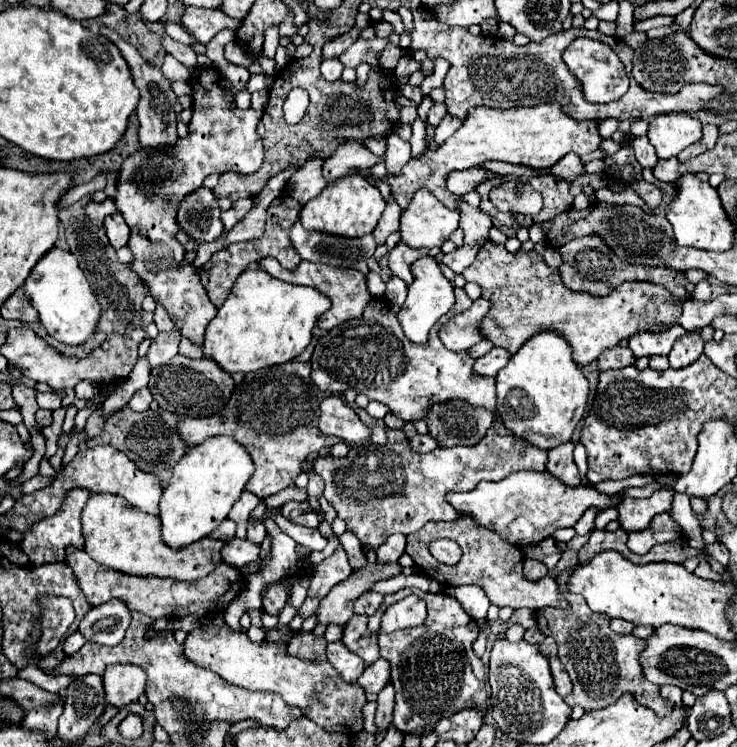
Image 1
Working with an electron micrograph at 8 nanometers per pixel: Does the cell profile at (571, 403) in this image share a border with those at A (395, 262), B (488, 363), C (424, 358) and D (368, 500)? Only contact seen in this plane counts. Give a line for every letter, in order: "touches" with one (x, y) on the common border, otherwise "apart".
A: apart
B: touches (503, 367)
C: touches (496, 395)
D: touches (519, 437)

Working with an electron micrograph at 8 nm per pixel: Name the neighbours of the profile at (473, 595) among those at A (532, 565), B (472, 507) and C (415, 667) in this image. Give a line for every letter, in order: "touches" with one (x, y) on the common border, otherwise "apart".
A: apart
B: apart
C: touches (461, 606)

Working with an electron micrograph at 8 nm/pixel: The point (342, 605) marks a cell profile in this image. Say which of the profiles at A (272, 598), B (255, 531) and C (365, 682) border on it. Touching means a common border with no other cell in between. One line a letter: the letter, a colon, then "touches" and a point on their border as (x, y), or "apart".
A: apart
B: apart
C: apart

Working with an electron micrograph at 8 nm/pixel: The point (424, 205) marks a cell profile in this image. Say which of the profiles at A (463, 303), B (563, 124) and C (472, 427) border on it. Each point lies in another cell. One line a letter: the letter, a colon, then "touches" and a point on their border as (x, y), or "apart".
A: apart
B: touches (418, 190)
C: apart

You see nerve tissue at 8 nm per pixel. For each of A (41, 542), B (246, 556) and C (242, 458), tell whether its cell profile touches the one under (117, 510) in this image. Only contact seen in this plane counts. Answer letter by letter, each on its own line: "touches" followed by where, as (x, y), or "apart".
A: touches (81, 523)
B: touches (220, 552)
C: touches (170, 546)

